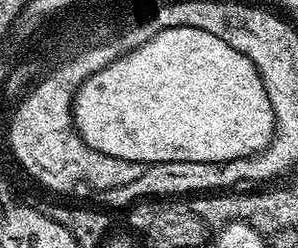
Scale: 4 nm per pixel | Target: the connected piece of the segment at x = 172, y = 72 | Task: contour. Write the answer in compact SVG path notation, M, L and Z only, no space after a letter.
M193 26L166 28L83 81L73 101L73 123L93 150L144 166L165 162L229 162L255 156L275 136L275 111L259 71L229 42Z

